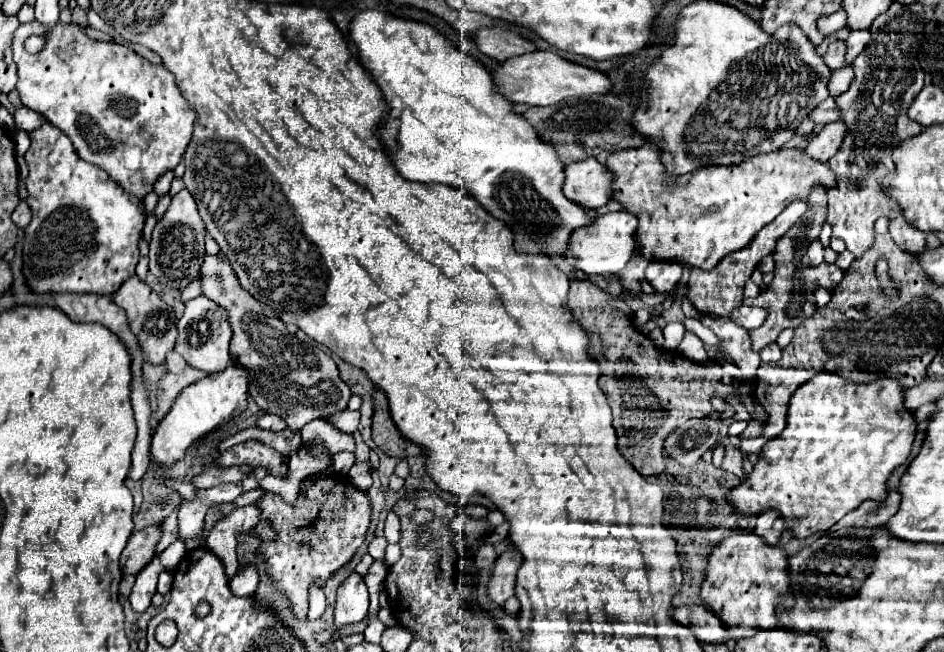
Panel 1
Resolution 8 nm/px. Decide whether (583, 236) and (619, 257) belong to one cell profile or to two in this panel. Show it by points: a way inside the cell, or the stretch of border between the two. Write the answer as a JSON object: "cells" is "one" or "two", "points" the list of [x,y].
{"cells":"one","points":[[600,248]]}

